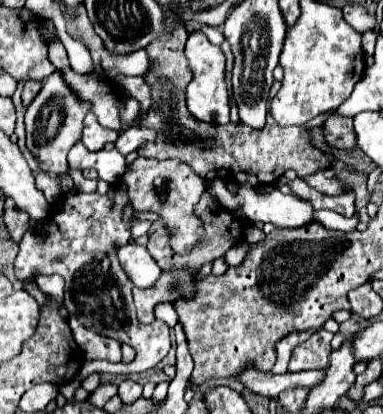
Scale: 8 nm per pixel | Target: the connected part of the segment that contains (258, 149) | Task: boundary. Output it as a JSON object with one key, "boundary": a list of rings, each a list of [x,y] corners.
{"boundary":[[[177,27],[171,35],[163,35],[147,47],[151,57],[151,69],[145,81],[153,87],[153,105],[141,119],[141,127],[151,127],[157,131],[155,143],[145,143],[139,147],[139,155],[155,159],[179,159],[191,165],[201,177],[215,179],[243,179],[251,183],[271,185],[287,169],[293,169],[299,177],[311,175],[317,169],[325,169],[331,163],[331,155],[317,151],[303,127],[279,127],[268,113],[263,129],[251,129],[245,125],[209,125],[195,119],[185,105],[185,87],[191,81],[191,67],[183,53],[187,31]]]}

